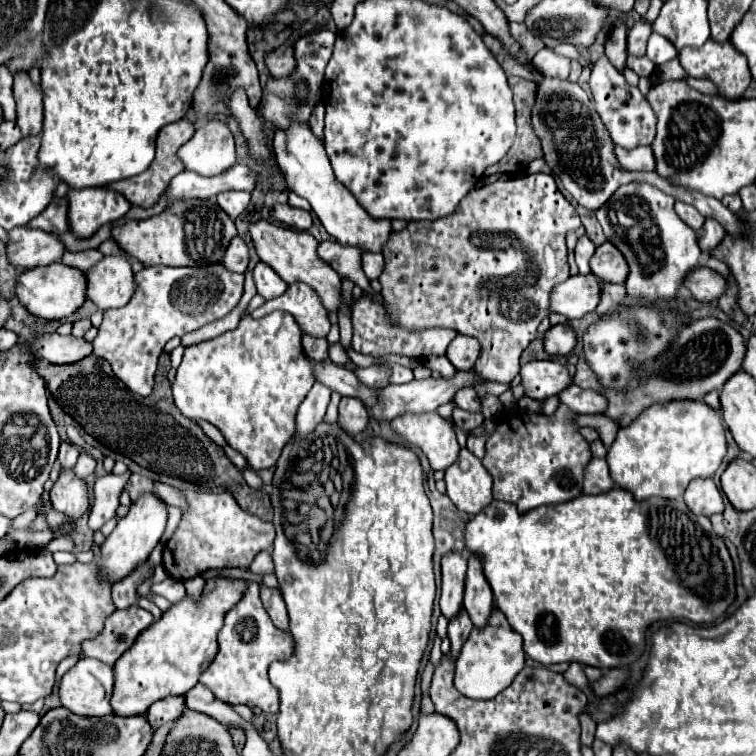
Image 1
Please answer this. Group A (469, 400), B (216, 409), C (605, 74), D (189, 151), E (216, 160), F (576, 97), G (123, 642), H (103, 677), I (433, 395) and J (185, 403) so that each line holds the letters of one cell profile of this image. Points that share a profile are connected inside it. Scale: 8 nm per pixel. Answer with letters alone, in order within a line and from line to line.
A
B J
C
D E
F
G
H
I

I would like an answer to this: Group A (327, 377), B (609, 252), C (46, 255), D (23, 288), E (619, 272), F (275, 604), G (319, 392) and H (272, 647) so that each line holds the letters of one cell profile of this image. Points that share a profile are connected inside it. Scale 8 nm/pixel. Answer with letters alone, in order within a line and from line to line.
A
B E
C
D
F
G
H

